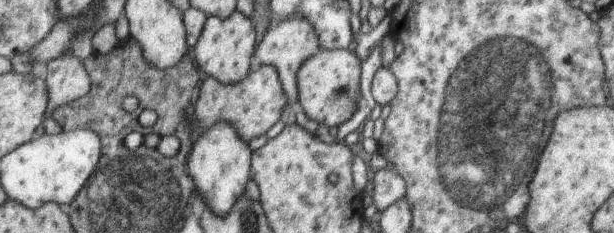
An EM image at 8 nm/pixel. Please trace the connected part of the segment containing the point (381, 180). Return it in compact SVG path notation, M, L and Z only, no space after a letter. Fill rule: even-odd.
M388 166L377 171L373 175L373 185L373 201L381 212L406 196L406 181L393 167Z

